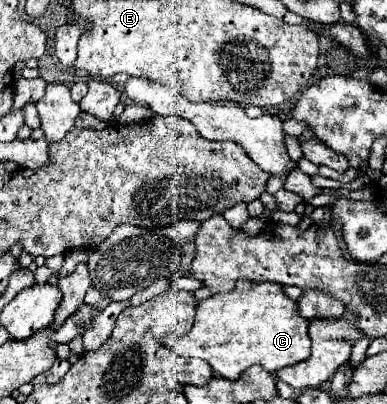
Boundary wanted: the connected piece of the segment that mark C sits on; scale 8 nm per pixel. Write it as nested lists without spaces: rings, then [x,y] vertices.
[[[239,279],[233,291],[217,293],[197,303],[195,323],[187,335],[179,339],[163,337],[161,343],[183,357],[207,361],[215,375],[233,381],[251,365],[261,365],[275,373],[307,359],[311,347],[307,325],[309,321],[297,313],[295,301],[283,293],[281,285]]]

